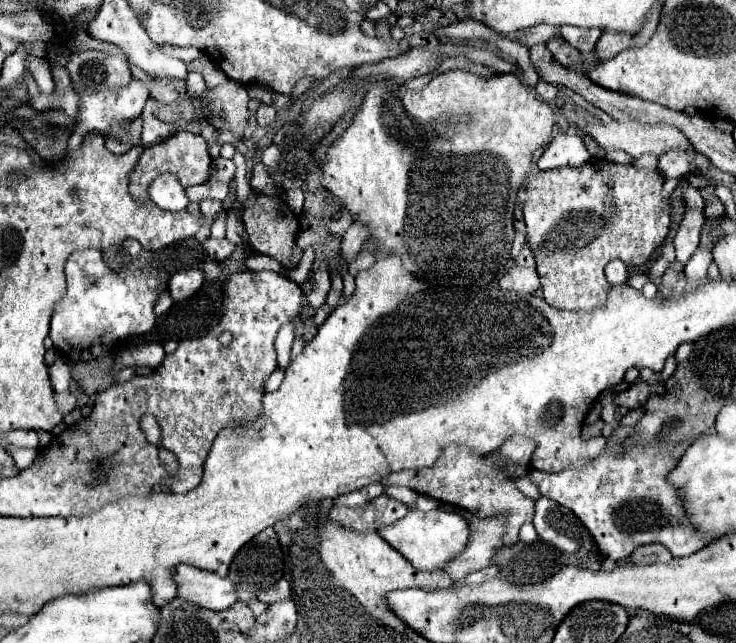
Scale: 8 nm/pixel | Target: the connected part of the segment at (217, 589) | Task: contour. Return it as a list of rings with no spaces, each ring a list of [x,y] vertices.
[[[178,564],[174,568],[174,582],[178,586],[180,600],[214,612],[226,610],[236,602],[234,582],[230,578],[222,578],[190,564]]]

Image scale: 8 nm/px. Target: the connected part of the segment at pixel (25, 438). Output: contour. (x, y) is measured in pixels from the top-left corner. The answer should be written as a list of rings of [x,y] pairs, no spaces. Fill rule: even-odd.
[[[10,430],[6,434],[8,442],[12,446],[20,446],[20,448],[38,448],[38,434],[32,430]]]

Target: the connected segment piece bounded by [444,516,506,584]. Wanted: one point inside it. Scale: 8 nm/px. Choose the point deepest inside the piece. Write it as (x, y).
(486, 538)

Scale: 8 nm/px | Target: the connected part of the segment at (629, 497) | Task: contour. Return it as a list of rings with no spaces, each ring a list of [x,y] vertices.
[[[624,446],[610,448],[582,470],[530,470],[528,476],[538,486],[542,496],[570,508],[582,520],[582,524],[592,532],[598,548],[608,558],[622,560],[630,556],[636,546],[652,542],[664,544],[672,556],[678,558],[698,552],[712,540],[694,532],[682,510],[682,500],[678,498],[676,488],[666,480],[676,462],[678,460],[666,450]]]

